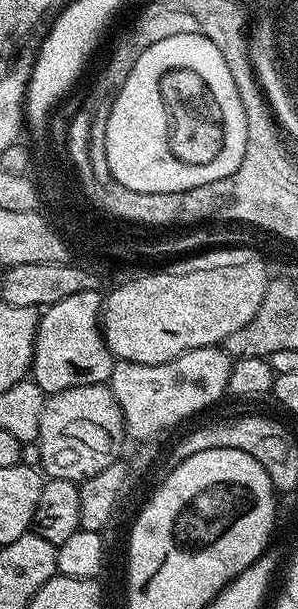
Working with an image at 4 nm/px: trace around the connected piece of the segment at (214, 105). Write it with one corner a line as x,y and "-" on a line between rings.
201,33
171,35
147,47
131,67
126,81
112,100
109,118
105,121
105,165
116,184
133,192
181,192
203,183
214,183
217,179
231,175
243,159
247,144
247,116
243,115
243,103
239,100
239,91
235,91
235,79
231,79
231,71
228,70
223,55
219,55
219,47
215,47
215,43
211,43
211,39

